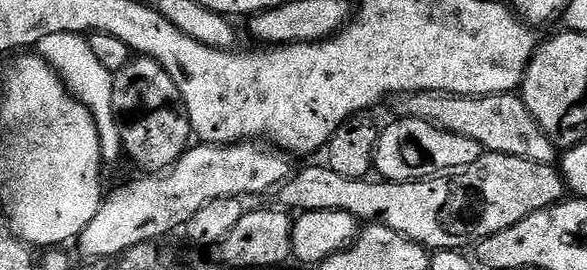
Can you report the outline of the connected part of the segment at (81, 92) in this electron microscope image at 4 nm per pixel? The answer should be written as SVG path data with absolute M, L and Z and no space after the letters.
M82 34L45 36L39 42L37 53L55 69L71 97L76 98L91 113L99 133L104 163L111 164L121 158L119 125L113 112L113 76L107 71L105 64L101 64L97 56L93 56L90 41Z

